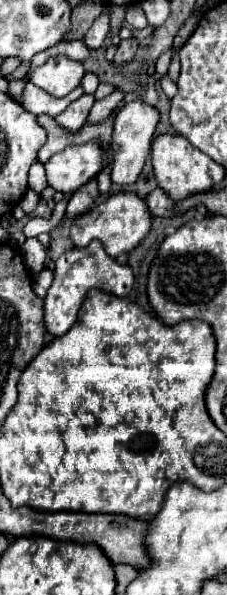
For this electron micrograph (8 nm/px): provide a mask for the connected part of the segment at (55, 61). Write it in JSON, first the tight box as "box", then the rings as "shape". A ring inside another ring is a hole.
{"box":[29,57,85,99],"shape":[[[49,57],[43,65],[31,69],[29,81],[47,91],[51,97],[61,99],[81,83],[83,75],[85,69],[79,61],[71,61],[67,57]]]}

